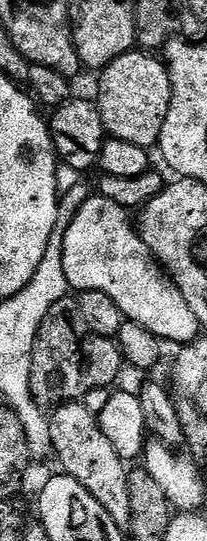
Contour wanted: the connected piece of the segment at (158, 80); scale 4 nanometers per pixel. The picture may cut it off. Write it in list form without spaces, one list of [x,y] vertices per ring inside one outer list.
[[[130,52],[119,56],[111,65],[100,71],[95,101],[103,116],[108,137],[127,140],[127,144],[139,144],[153,148],[161,141],[163,120],[171,108],[171,80],[169,67],[160,57],[149,52]]]

